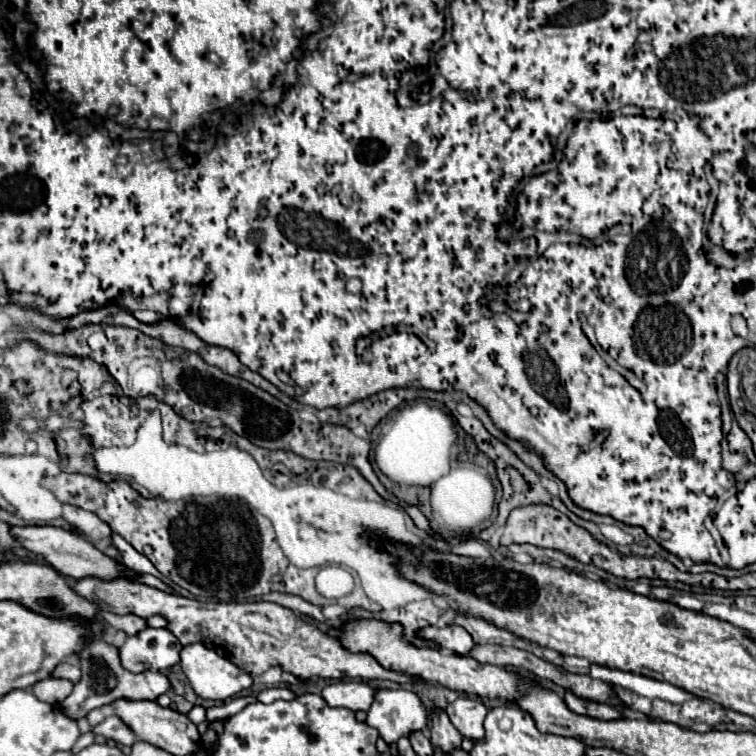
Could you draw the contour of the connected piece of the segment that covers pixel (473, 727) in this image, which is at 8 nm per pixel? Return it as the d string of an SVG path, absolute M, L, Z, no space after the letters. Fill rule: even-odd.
M456 698L454 702L448 704L446 708L452 724L456 726L456 730L464 736L464 738L472 738L482 740L484 738L484 718L488 714L488 708L474 698Z

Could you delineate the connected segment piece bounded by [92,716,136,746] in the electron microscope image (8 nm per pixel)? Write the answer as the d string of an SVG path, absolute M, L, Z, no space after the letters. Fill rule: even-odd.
M118 716L104 718L98 726L92 728L92 732L100 734L100 736L104 736L108 740L114 740L116 744L122 744L122 746L132 746L134 740L136 740L134 732Z

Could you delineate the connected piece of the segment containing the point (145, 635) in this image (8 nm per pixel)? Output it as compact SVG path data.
M144 628L128 636L120 654L122 666L130 672L166 670L180 662L182 644L168 628Z

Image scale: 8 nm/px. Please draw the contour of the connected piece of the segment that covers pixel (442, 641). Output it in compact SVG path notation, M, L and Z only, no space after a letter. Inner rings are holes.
M428 626L424 630L420 630L420 636L434 640L436 644L440 644L444 650L456 652L456 654L468 654L470 648L474 648L474 640L472 636L462 628L462 626Z

